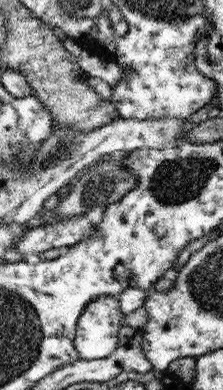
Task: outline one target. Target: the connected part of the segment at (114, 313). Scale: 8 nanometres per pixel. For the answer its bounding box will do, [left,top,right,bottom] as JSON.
[74,295,124,359]

